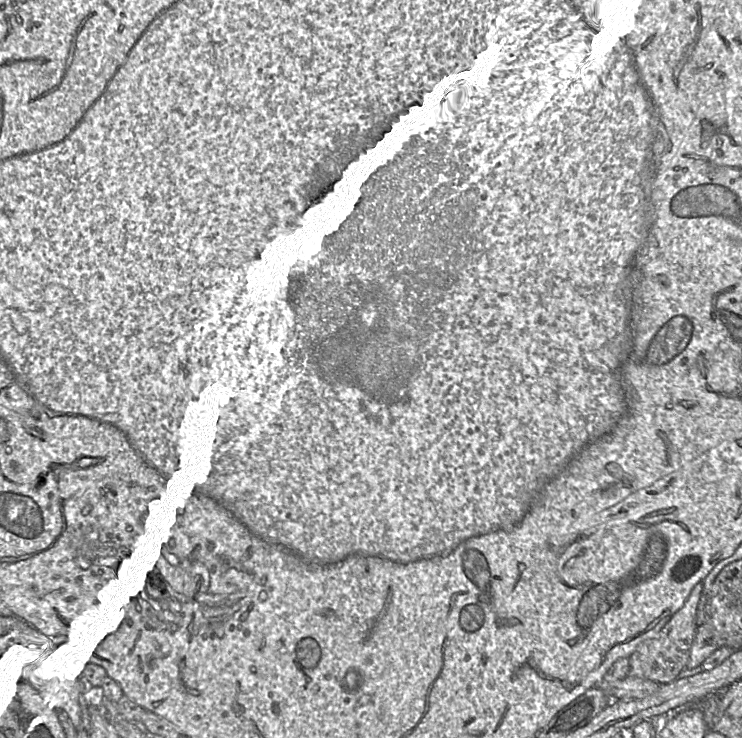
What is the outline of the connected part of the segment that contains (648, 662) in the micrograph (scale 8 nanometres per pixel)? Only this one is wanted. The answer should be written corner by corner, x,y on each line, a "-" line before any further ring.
697,583
691,590
684,605
670,618
658,634
642,642
629,657
630,675
667,684
678,678
686,667
690,649
697,631
696,614
703,583

